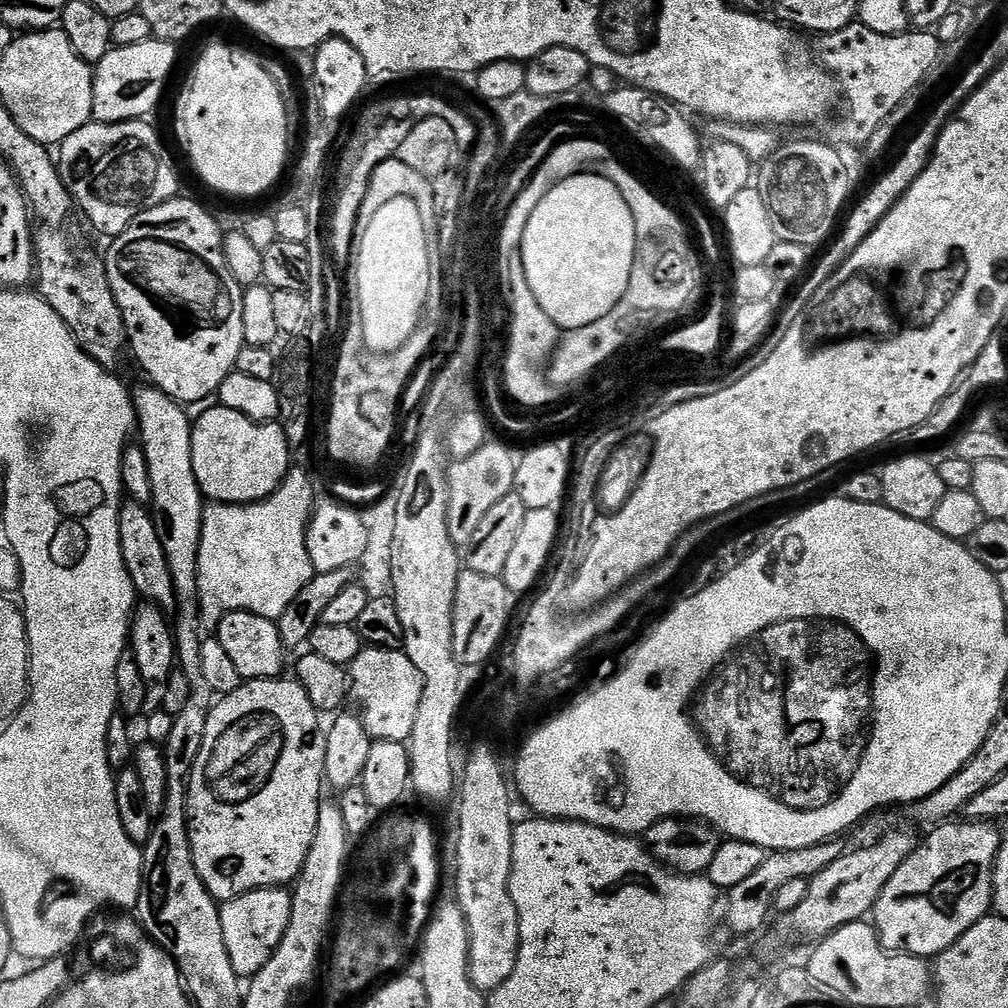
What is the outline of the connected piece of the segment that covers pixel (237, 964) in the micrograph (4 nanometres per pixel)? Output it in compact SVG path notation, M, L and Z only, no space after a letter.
M287 887L259 888L253 892L242 894L233 900L226 900L220 904L220 917L222 918L222 938L226 942L226 954L230 954L230 966L234 966L237 976L251 978L270 962L274 950L282 942L286 934L286 926L290 922L292 909L292 893Z

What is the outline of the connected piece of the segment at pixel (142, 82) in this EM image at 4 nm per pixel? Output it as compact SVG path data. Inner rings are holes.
M171 40L138 42L138 46L113 47L94 66L92 78L92 120L97 124L120 124L124 120L143 120L160 104L164 87L176 64L177 45Z

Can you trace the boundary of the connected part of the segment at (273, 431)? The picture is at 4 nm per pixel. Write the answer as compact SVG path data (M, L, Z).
M221 404L193 421L191 462L201 493L213 503L250 506L272 496L291 469L290 455L292 449L277 421L257 424Z

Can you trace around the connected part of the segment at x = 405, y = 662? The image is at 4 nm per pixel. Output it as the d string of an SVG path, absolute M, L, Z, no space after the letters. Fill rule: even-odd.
M364 646L350 666L350 696L360 703L359 715L373 741L404 742L414 730L418 702L422 702L422 674L418 674L418 666L410 662L403 650L395 652Z

